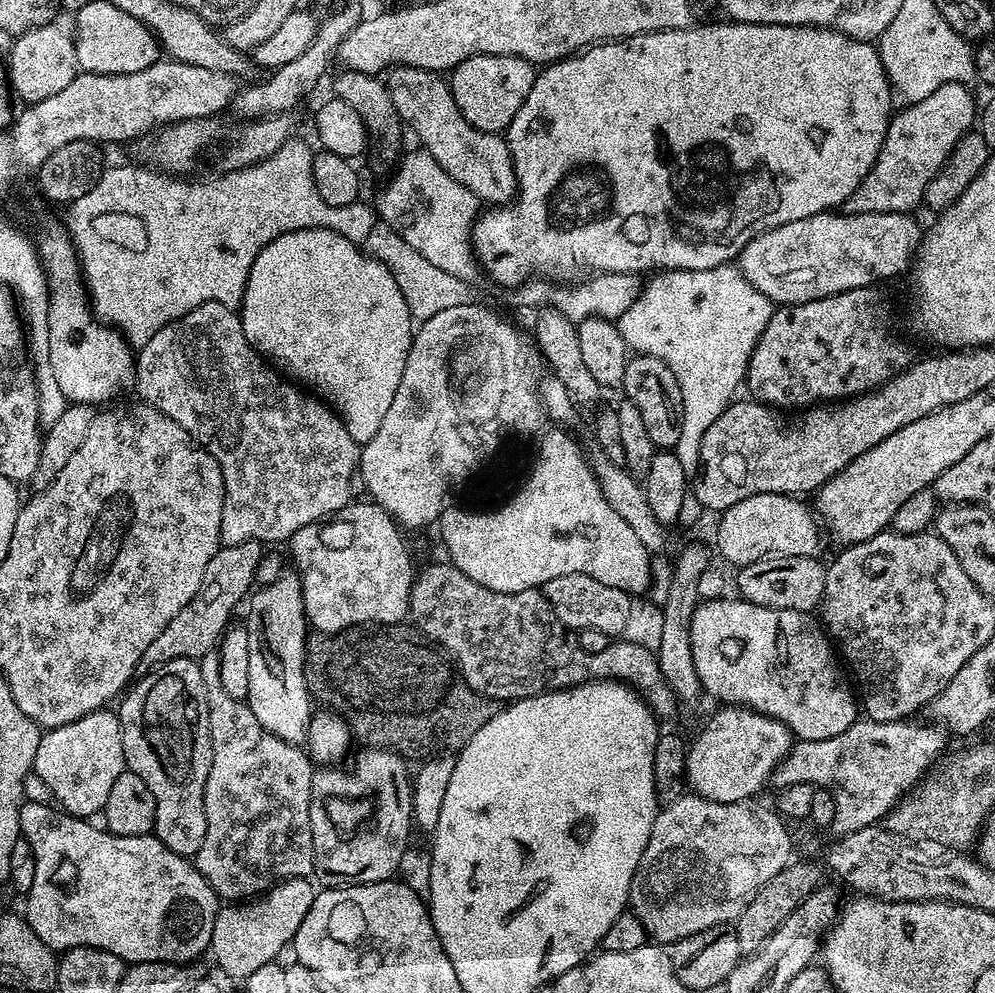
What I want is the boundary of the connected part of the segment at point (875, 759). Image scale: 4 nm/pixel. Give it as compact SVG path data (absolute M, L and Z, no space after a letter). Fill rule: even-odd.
M857 718L836 737L822 738L821 741L797 739L786 758L782 758L772 772L771 787L779 790L795 784L812 784L815 788L830 790L836 803L834 832L837 837L863 827L879 825L901 798L945 755L946 732L943 727L932 722L912 723L916 722L878 722Z

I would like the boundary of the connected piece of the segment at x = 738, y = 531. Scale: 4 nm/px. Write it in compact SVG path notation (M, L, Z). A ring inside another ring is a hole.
M754 494L734 502L734 506L719 513L716 548L721 558L735 566L743 566L767 556L819 557L821 525L817 513L800 500L803 499L782 494Z

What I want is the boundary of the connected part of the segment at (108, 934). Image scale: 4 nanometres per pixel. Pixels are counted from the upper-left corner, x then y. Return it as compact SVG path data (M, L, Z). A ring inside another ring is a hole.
M27 801L20 806L20 830L23 839L32 843L34 850L34 886L26 893L28 912L26 919L28 925L54 950L65 950L72 947L94 947L106 950L110 954L118 954L128 964L138 962L170 962L171 964L188 964L196 962L203 952L209 951L211 934L214 932L214 922L218 911L218 897L216 891L202 878L195 863L189 857L170 850L155 834L146 836L119 836L108 831L103 826L95 828L92 822L79 816L71 816L69 812L53 806L51 803L39 804L36 801Z

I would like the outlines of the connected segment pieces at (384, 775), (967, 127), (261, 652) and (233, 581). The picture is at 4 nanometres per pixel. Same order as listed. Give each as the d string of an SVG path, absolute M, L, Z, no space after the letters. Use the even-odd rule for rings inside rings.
M365 747L353 762L352 768L343 772L340 766L320 766L312 773L312 793L310 794L310 834L312 835L312 867L315 875L320 875L321 885L343 886L345 884L373 884L383 880L391 880L399 873L399 863L405 851L410 847L408 835L414 832L414 821L412 819L412 782L410 779L410 768L404 757L396 752L389 752L387 748Z
M947 84L938 86L930 98L922 98L917 104L908 104L904 109L897 111L889 119L886 138L878 158L872 169L862 178L858 190L850 194L850 198L844 201L842 208L845 212L854 214L882 214L883 212L907 212L915 213L916 207L924 204L924 191L930 186L932 179L942 170L942 166L950 158L954 146L958 146L960 139L966 133L973 131L978 120L978 104L972 97L973 89L967 84Z
M284 570L276 581L257 587L247 601L247 608L248 708L254 710L254 718L258 718L270 734L291 744L303 745L308 738L308 724L314 715L314 700L304 677L304 655L310 625L299 575L295 571Z
M259 540L238 542L238 546L221 546L210 558L210 566L206 566L206 574L202 574L202 586L198 594L174 618L170 618L170 626L146 646L146 652L140 658L139 667L144 670L160 668L166 662L186 658L200 661L207 652L213 651L221 643L229 627L228 619L236 607L245 603L246 597L253 591L256 571L259 562L266 553L266 548Z

